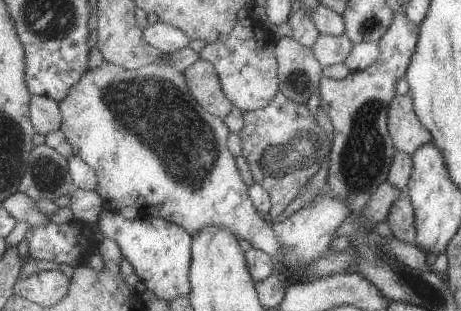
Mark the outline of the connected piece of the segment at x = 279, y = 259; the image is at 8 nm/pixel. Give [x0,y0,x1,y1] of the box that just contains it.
[59,61,358,280]

